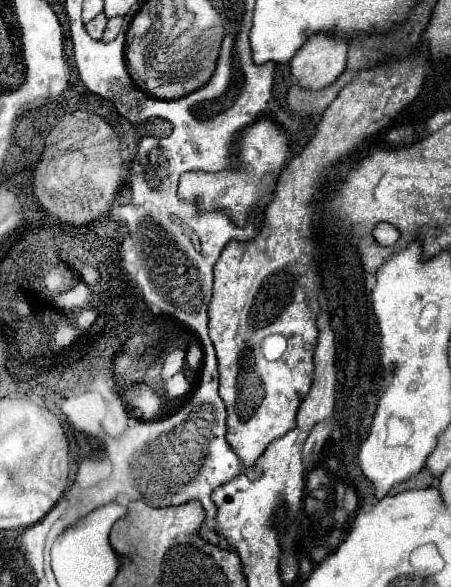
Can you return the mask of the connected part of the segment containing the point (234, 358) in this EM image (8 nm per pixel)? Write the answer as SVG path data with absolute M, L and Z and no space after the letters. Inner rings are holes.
M411 52L405 58L389 58L389 64L377 64L373 68L361 70L353 82L349 82L323 112L317 132L311 142L297 154L289 166L281 172L273 200L265 210L265 224L259 236L251 242L229 242L221 258L215 264L213 296L209 302L209 336L217 350L219 362L219 396L227 406L227 442L237 452L243 462L243 470L253 474L255 460L265 452L267 444L281 438L285 432L295 428L295 414L301 400L311 388L313 374L313 350L317 346L317 312L319 312L319 282L315 274L317 246L313 242L313 222L315 212L311 206L313 196L319 192L321 178L325 170L335 164L345 152L351 152L371 134L385 128L407 104L415 100L425 80L427 56L425 52ZM271 334L281 334L287 338L287 350L277 360L267 360L263 354L263 340Z

